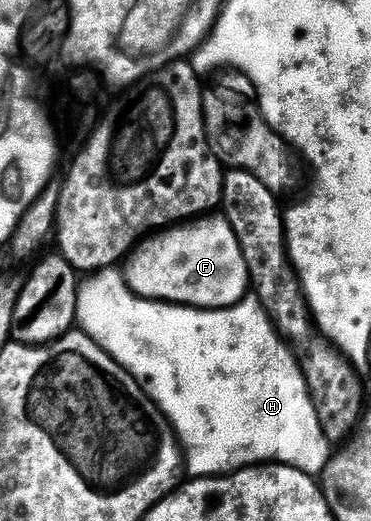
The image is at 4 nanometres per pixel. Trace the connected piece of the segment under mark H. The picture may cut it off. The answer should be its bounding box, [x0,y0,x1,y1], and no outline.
[77,269,333,477]

